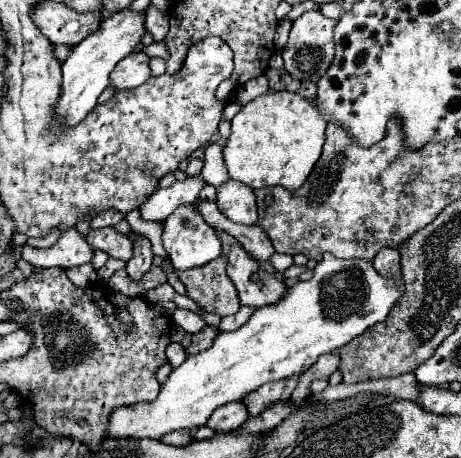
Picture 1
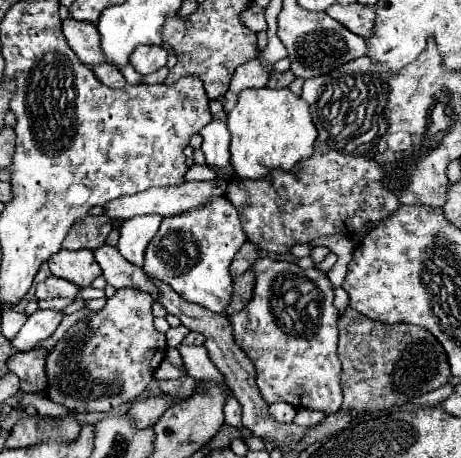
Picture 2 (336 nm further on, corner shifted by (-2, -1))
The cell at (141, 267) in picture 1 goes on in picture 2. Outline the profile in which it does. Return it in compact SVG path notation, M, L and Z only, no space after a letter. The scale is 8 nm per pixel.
M123 287L117 289L111 299L107 299L107 305L101 311L97 311L93 317L75 323L47 355L47 379L49 379L47 397L77 413L111 411L139 397L153 379L153 373L159 367L159 363L165 359L165 351L167 351L165 335L155 331L153 327L151 305L153 305L151 293Z

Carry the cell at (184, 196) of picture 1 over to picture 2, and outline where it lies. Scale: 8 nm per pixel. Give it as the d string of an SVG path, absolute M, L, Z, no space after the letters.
M143 215L143 217L133 217L133 219L123 221L123 225L119 227L121 237L117 243L119 253L133 265L141 267L145 249L151 243L151 239L155 237L155 233L159 231L161 221L163 221L163 217L159 217L159 215Z

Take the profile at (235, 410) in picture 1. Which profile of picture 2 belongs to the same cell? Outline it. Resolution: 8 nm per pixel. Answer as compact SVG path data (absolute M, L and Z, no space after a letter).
M273 403L273 405L269 405L269 413L279 423L291 423L295 419L297 409L291 403Z

